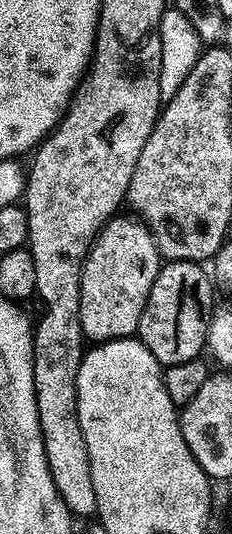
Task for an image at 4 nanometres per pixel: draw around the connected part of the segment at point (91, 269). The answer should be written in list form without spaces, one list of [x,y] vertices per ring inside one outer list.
[[[113,216],[112,219],[100,230],[100,235],[92,242],[92,247],[88,249],[88,255],[84,257],[84,267],[80,273],[80,323],[82,324],[82,332],[85,339],[91,340],[93,343],[112,342],[116,338],[131,338],[139,331],[140,317],[146,308],[146,300],[150,296],[150,288],[154,284],[154,280],[158,276],[162,265],[162,255],[160,249],[156,246],[156,242],[152,239],[152,231],[144,225],[139,217],[120,218],[121,216]]]

